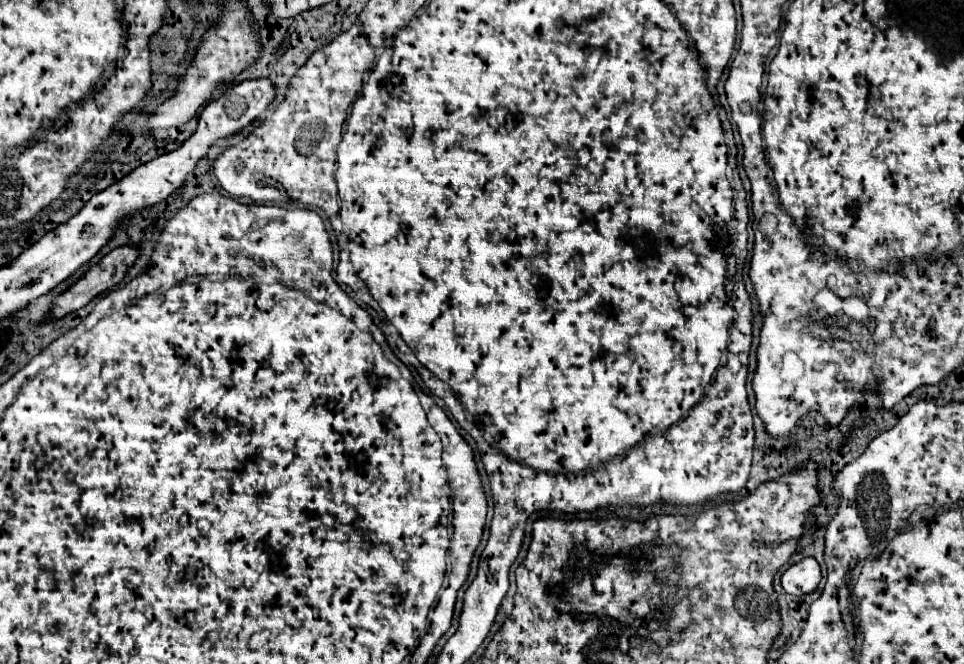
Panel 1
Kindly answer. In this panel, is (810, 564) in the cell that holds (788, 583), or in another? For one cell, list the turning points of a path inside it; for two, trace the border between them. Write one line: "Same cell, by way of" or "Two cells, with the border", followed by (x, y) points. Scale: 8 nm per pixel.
Same cell, by way of (800, 577)

